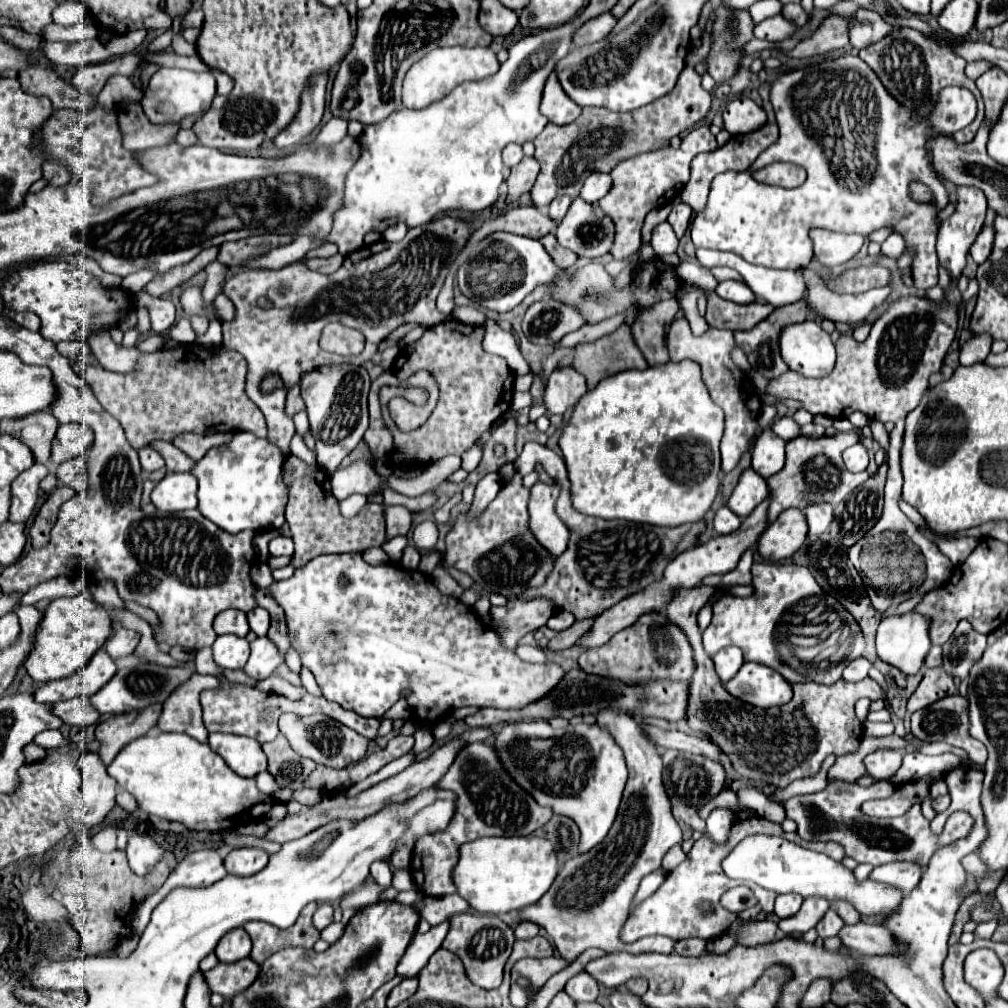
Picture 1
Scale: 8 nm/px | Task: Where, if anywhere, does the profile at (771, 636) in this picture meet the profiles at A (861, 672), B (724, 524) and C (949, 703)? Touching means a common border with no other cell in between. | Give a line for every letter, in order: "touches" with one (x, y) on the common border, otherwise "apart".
A: touches (847, 665)
B: apart
C: apart

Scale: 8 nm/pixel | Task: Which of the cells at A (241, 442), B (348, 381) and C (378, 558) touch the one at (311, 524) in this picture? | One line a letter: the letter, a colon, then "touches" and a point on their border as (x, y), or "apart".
A: touches (288, 488)
B: touches (323, 469)
C: touches (371, 547)

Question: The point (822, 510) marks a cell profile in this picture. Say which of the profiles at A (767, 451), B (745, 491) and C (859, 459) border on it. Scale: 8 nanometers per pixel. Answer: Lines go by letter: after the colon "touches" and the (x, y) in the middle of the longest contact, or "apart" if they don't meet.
A: apart
B: apart
C: apart

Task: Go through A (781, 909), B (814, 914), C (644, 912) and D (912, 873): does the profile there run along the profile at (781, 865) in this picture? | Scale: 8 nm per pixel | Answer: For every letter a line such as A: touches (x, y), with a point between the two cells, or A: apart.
A: touches (793, 893)
B: touches (819, 897)
C: touches (737, 843)
D: touches (887, 883)

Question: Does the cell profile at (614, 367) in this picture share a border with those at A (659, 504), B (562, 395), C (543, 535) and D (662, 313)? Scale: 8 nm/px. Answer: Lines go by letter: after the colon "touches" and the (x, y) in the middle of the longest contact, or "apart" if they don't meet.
A: touches (617, 373)
B: touches (580, 373)
C: apart
D: touches (637, 347)

